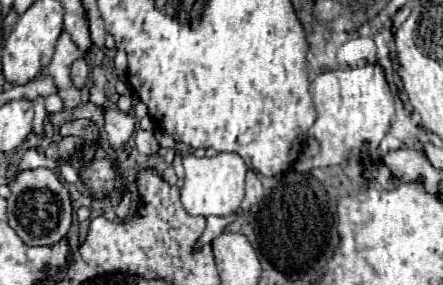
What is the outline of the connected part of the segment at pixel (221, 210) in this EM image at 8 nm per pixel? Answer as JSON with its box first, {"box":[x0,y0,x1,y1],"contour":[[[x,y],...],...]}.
{"box":[180,153,248,217],"contour":[[[218,153],[214,157],[202,157],[202,159],[188,155],[184,157],[184,169],[186,169],[186,177],[180,189],[180,197],[184,209],[190,215],[226,217],[236,213],[236,209],[244,199],[244,179],[248,171],[246,163],[238,153]]]}

